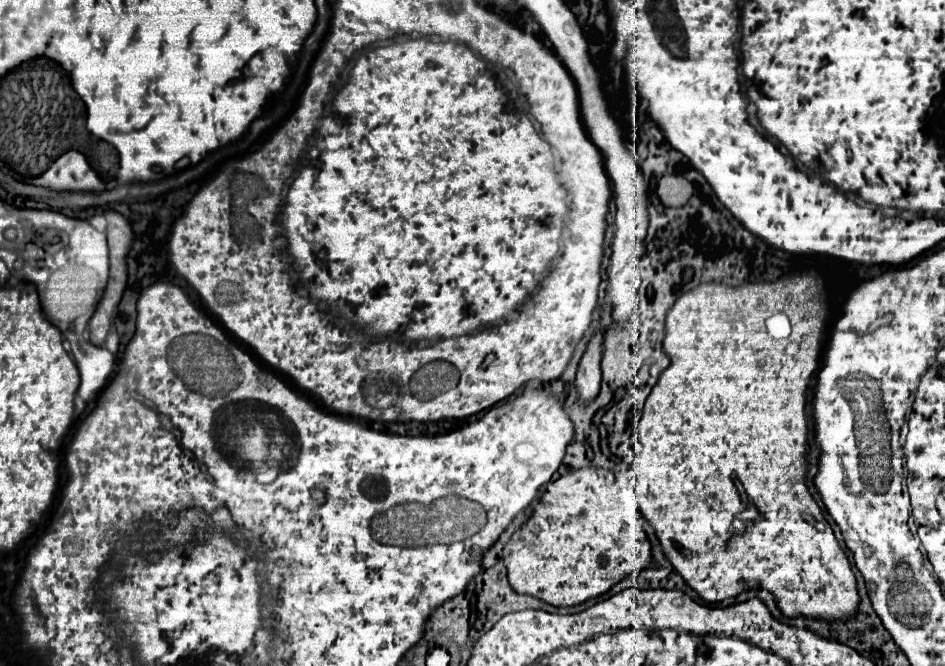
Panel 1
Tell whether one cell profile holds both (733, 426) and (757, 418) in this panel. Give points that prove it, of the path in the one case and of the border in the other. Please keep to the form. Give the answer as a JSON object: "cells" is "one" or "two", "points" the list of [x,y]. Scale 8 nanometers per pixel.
{"cells":"one","points":[[749,414]]}

